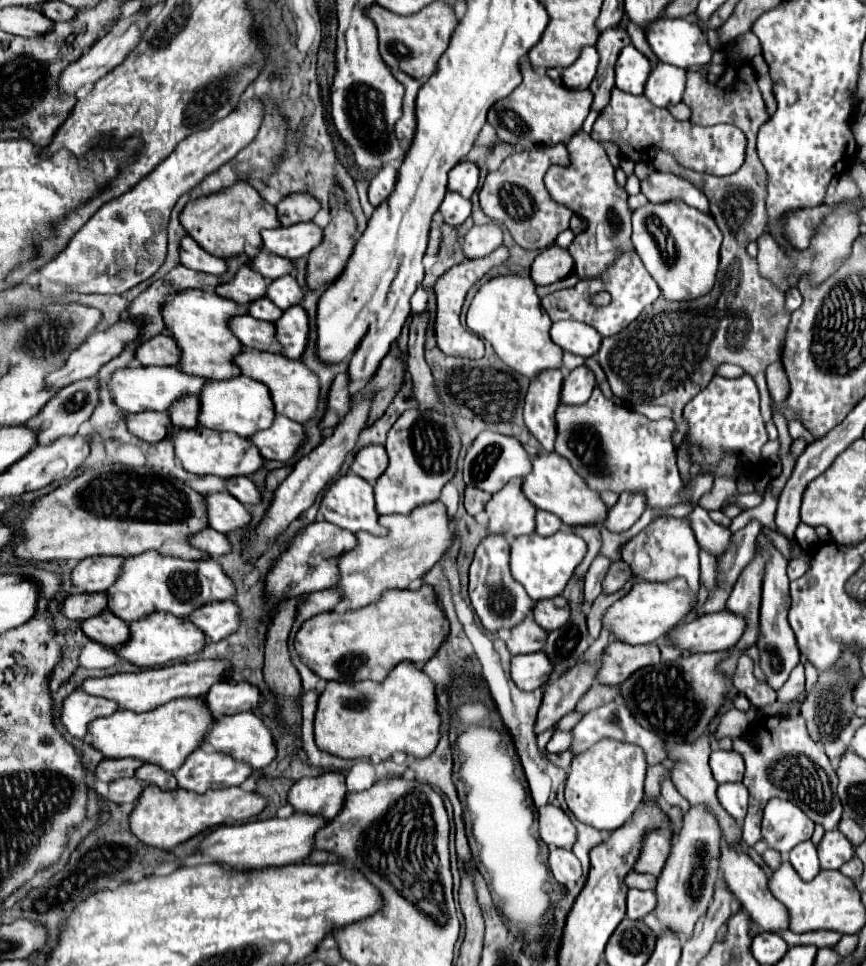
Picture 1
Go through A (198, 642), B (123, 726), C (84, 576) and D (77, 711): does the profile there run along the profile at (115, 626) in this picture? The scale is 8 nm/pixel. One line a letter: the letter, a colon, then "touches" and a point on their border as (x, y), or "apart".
A: touches (128, 639)
B: apart
C: apart
D: apart

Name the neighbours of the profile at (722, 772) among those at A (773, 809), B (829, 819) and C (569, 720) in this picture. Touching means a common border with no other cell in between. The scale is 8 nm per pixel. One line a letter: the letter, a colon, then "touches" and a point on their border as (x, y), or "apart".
A: apart
B: touches (743, 761)
C: apart

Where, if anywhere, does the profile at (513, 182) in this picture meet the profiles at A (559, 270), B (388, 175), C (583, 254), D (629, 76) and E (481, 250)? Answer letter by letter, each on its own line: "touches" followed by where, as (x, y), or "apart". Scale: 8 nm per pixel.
A: touches (547, 247)
B: apart
C: touches (545, 186)
D: apart
E: touches (498, 223)

